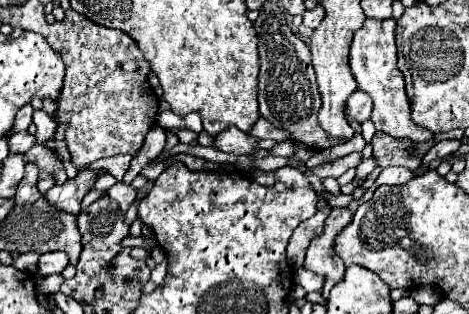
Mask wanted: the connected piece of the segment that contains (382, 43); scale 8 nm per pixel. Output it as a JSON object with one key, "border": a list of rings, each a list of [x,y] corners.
{"border":[[[366,18],[362,28],[354,32],[352,48],[350,48],[350,68],[358,82],[358,88],[372,96],[374,110],[370,120],[374,122],[376,130],[390,134],[394,138],[410,138],[414,142],[432,140],[434,134],[430,130],[424,130],[416,126],[410,120],[410,102],[404,90],[404,76],[396,66],[396,46],[394,46],[394,28],[396,22],[392,18],[376,22],[372,18]]]}

